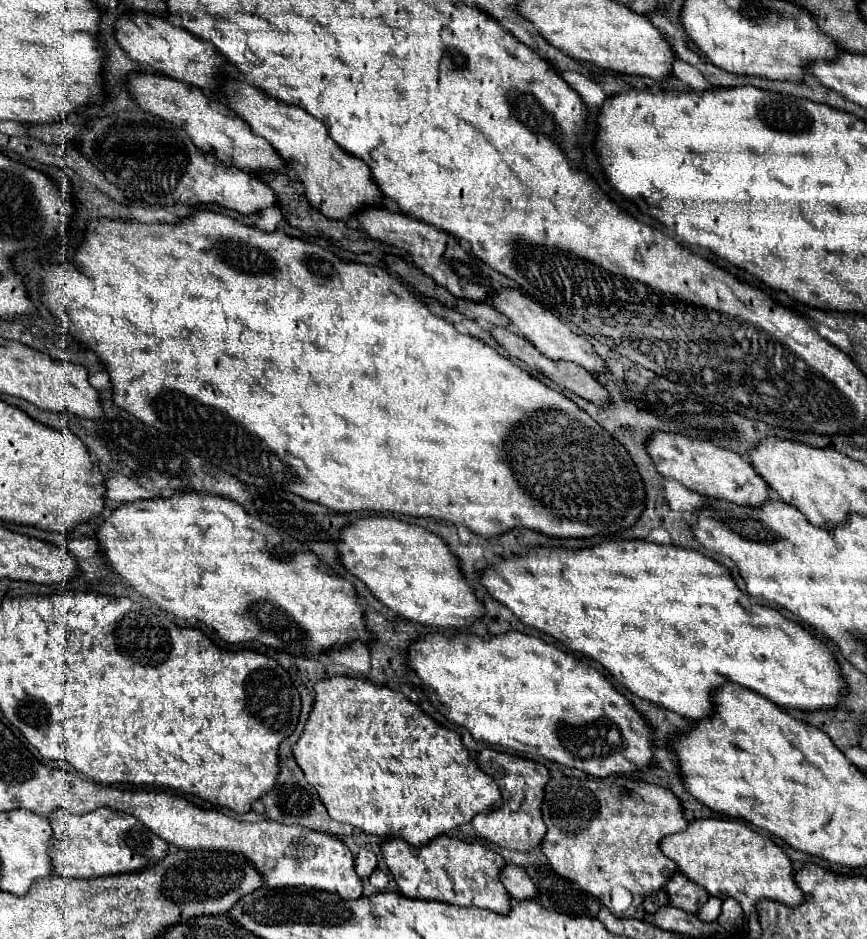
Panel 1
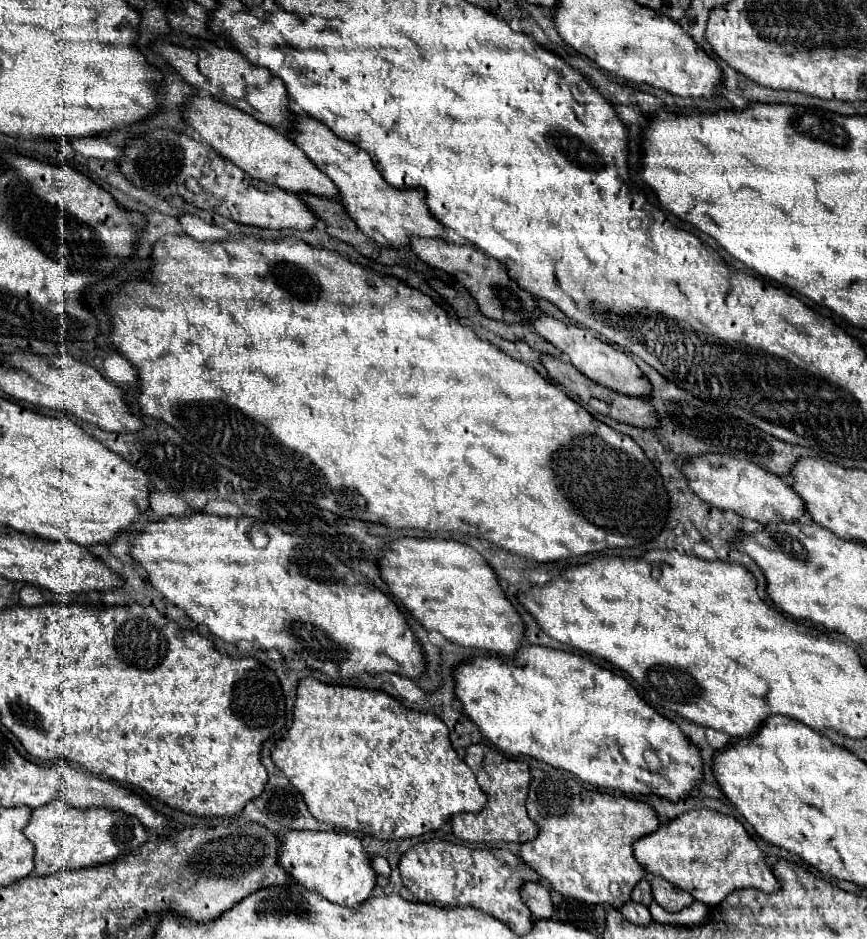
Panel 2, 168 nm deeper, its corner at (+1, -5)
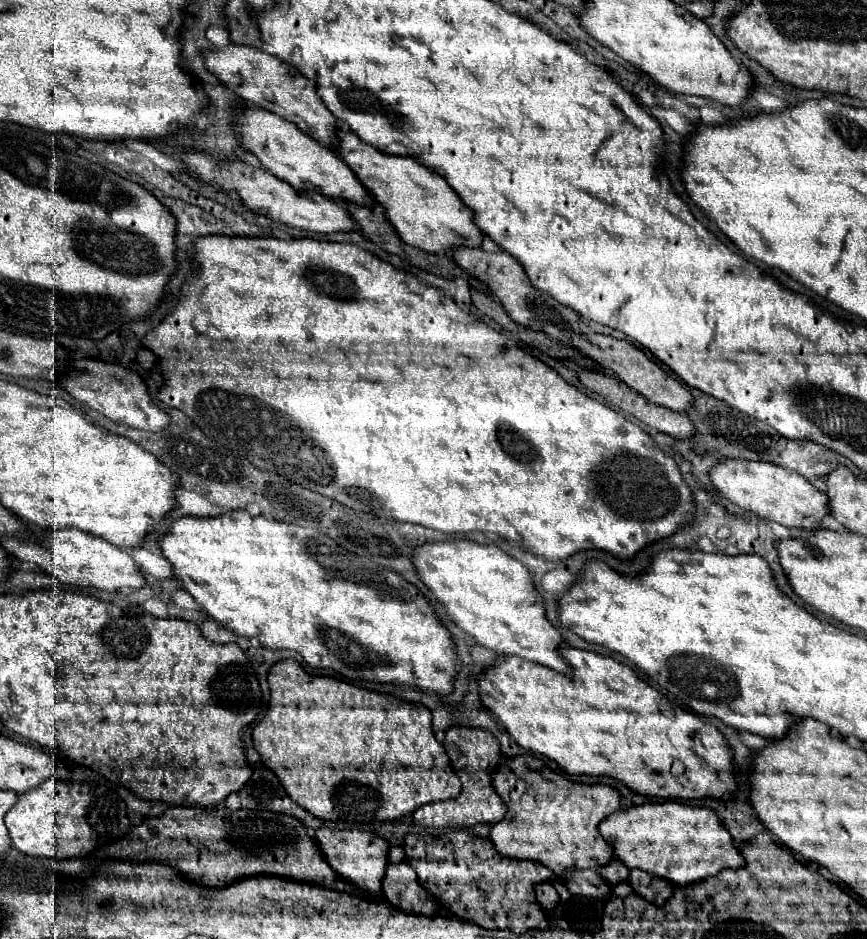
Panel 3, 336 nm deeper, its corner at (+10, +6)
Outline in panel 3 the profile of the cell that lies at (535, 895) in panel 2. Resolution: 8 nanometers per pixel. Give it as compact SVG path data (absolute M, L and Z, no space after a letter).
M548 880L536 884L534 892L536 892L536 900L544 912L550 912L558 904L558 892L552 888L552 884Z

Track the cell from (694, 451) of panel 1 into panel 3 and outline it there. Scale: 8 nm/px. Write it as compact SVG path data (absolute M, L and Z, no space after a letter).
M720 460L710 468L708 478L712 482L712 488L732 504L760 518L778 522L786 528L820 528L820 520L828 514L828 498L824 492L816 490L800 474L770 462Z

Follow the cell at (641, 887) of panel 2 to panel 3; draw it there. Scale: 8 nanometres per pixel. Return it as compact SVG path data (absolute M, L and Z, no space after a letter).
M612 860L606 868L600 870L600 876L604 876L610 884L620 884L620 882L626 882L628 880L628 868L620 862L620 860Z

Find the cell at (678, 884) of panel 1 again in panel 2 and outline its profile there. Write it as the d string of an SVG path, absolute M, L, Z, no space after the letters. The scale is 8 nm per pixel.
M651 875L649 877L651 883L651 891L653 891L653 899L669 913L679 913L681 909L689 907L693 903L693 897L687 891L681 891L679 887L673 887L673 883Z

